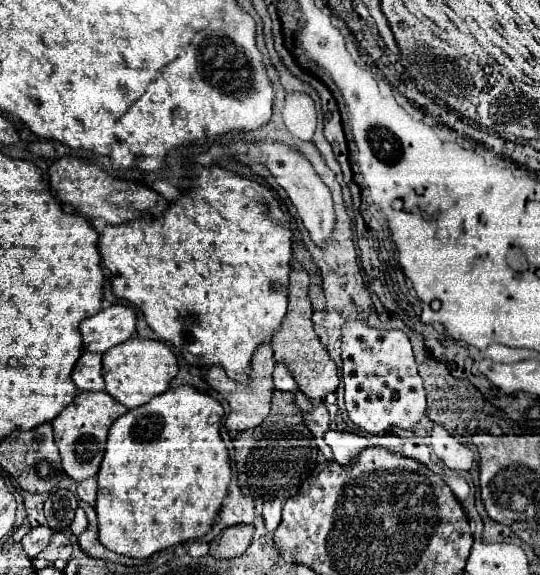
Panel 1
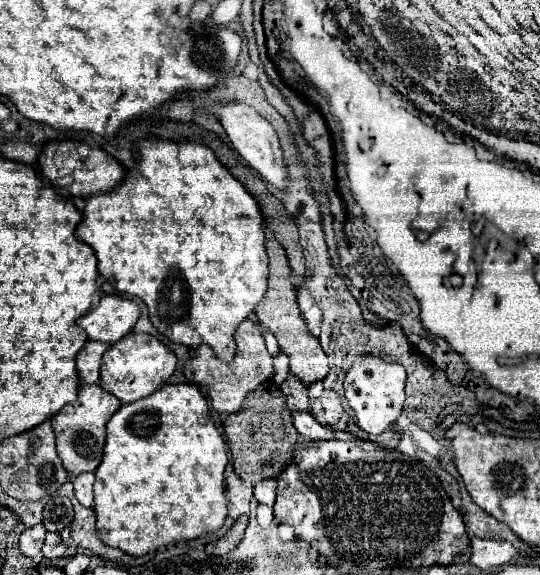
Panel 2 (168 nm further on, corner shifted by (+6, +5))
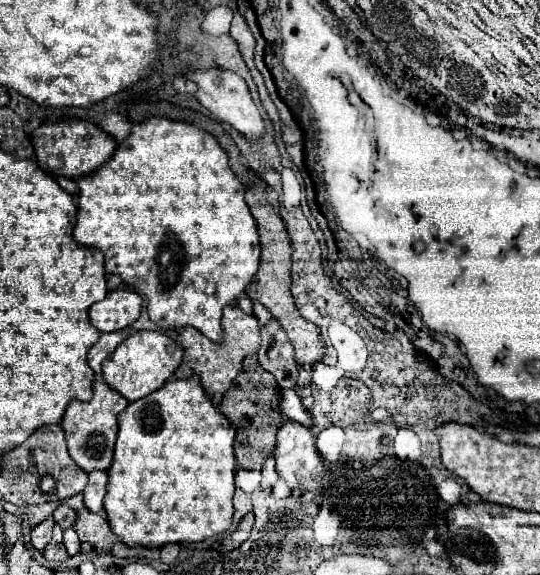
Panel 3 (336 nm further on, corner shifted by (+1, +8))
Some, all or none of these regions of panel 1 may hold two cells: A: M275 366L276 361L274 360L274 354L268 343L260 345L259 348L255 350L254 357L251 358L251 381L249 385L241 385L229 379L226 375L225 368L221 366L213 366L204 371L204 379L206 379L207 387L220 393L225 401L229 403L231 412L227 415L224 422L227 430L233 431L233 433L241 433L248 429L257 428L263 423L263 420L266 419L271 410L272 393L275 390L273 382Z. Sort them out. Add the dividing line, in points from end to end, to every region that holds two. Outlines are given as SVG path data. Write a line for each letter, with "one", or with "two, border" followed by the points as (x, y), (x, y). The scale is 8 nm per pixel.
A: one

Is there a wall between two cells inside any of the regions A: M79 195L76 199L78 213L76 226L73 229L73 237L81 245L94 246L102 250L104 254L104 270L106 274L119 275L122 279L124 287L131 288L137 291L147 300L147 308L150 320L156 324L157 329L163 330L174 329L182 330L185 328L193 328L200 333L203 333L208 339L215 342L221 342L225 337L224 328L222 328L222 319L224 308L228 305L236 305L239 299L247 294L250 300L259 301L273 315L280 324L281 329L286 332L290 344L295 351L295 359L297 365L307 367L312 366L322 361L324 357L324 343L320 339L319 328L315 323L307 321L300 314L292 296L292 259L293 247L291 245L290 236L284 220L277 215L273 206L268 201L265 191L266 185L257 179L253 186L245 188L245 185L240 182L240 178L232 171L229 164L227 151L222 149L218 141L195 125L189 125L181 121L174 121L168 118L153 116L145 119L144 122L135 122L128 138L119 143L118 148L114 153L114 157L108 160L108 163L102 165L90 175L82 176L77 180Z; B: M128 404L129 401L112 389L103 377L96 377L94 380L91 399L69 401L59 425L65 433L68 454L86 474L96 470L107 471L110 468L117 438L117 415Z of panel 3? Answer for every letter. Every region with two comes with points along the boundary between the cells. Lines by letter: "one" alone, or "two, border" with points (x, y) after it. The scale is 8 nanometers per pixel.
A: two, border (247, 188), (244, 199), (257, 226), (260, 259), (257, 271), (245, 288), (245, 293)
B: one

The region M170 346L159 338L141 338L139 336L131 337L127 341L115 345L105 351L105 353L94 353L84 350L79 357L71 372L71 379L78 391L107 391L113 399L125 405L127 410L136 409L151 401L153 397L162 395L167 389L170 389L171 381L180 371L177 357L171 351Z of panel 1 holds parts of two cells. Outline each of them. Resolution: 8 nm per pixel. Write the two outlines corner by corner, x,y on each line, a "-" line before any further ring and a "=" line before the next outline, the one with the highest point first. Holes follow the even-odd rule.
136,335
102,353
104,391
125,405
127,410
136,409
153,397
162,395
170,389
171,381
180,371
177,357
169,347
159,338
141,338
=
84,350
71,372
71,379
78,391
104,390
102,354

